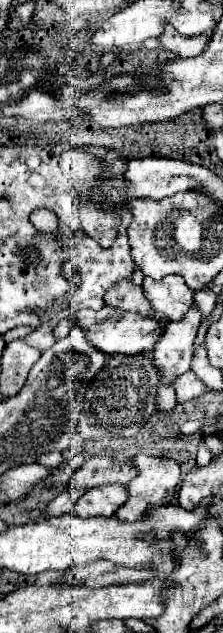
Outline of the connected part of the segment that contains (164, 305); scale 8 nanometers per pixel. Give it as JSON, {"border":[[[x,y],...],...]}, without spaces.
{"border":[[[168,275],[160,281],[144,277],[142,289],[152,309],[172,321],[182,319],[194,301],[192,289],[178,275]]]}

